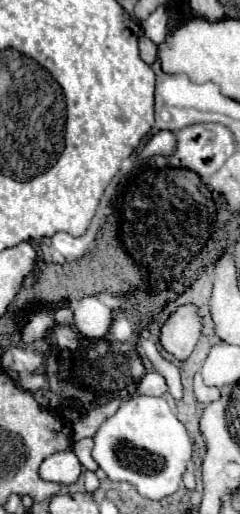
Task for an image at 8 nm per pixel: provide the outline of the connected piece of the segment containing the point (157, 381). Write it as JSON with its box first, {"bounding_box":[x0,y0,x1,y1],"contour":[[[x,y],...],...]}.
{"bounding_box":[136,373,168,397],"contour":[[[150,373],[150,375],[144,375],[136,387],[136,395],[154,395],[154,397],[162,397],[164,393],[168,391],[166,387],[166,381],[160,373]]]}

